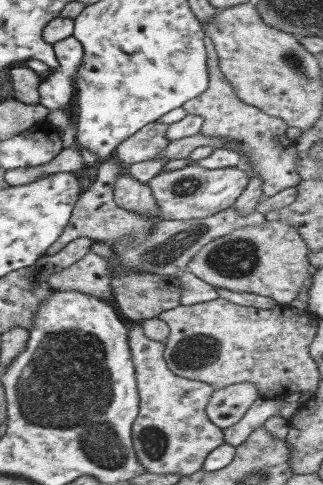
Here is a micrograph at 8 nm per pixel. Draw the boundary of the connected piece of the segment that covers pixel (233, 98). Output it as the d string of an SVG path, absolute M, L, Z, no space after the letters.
M204 36L203 43L207 62L207 87L200 95L184 102L182 108L187 114L202 116L202 125L198 129L201 135L225 139L227 147L235 147L235 150L244 154L250 162L250 170L262 178L262 197L269 198L284 188L296 186L301 181L296 171L298 154L294 150L295 145L285 137L286 123L278 117L266 115L257 107L242 103L218 70L218 57L211 40Z

